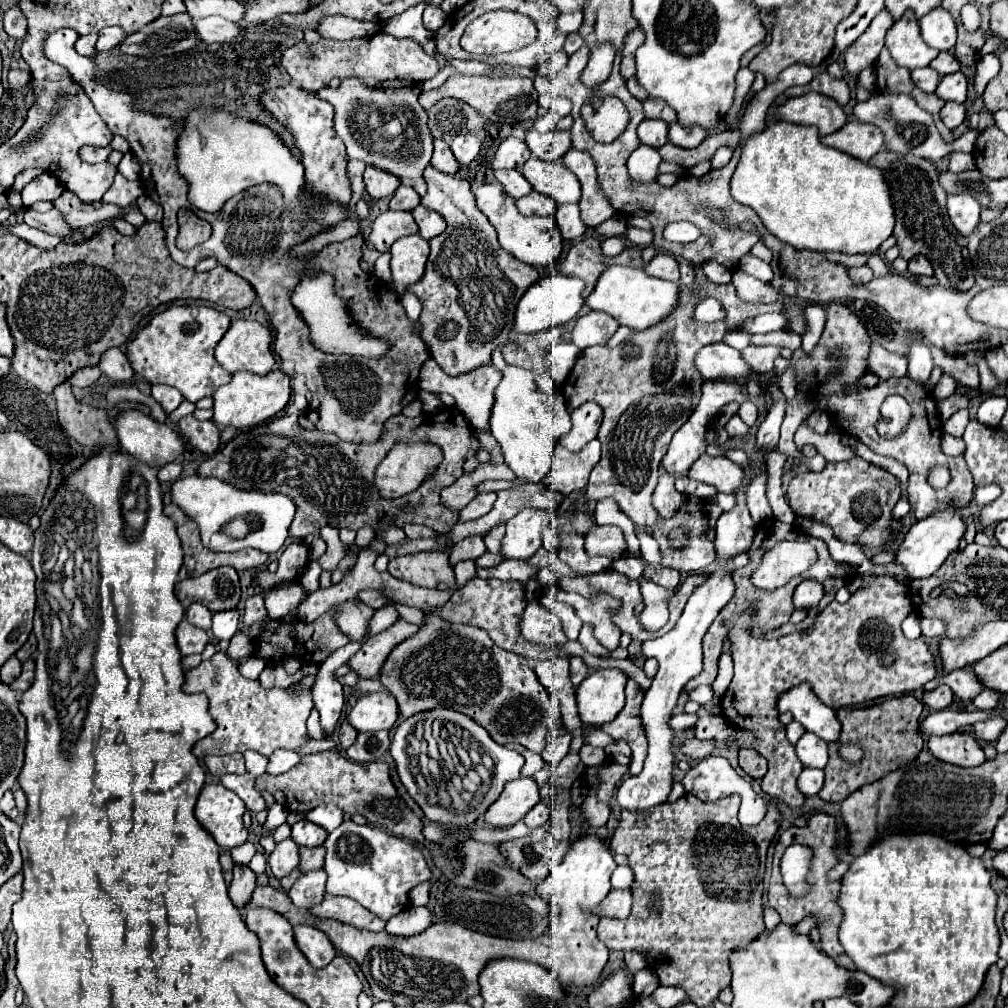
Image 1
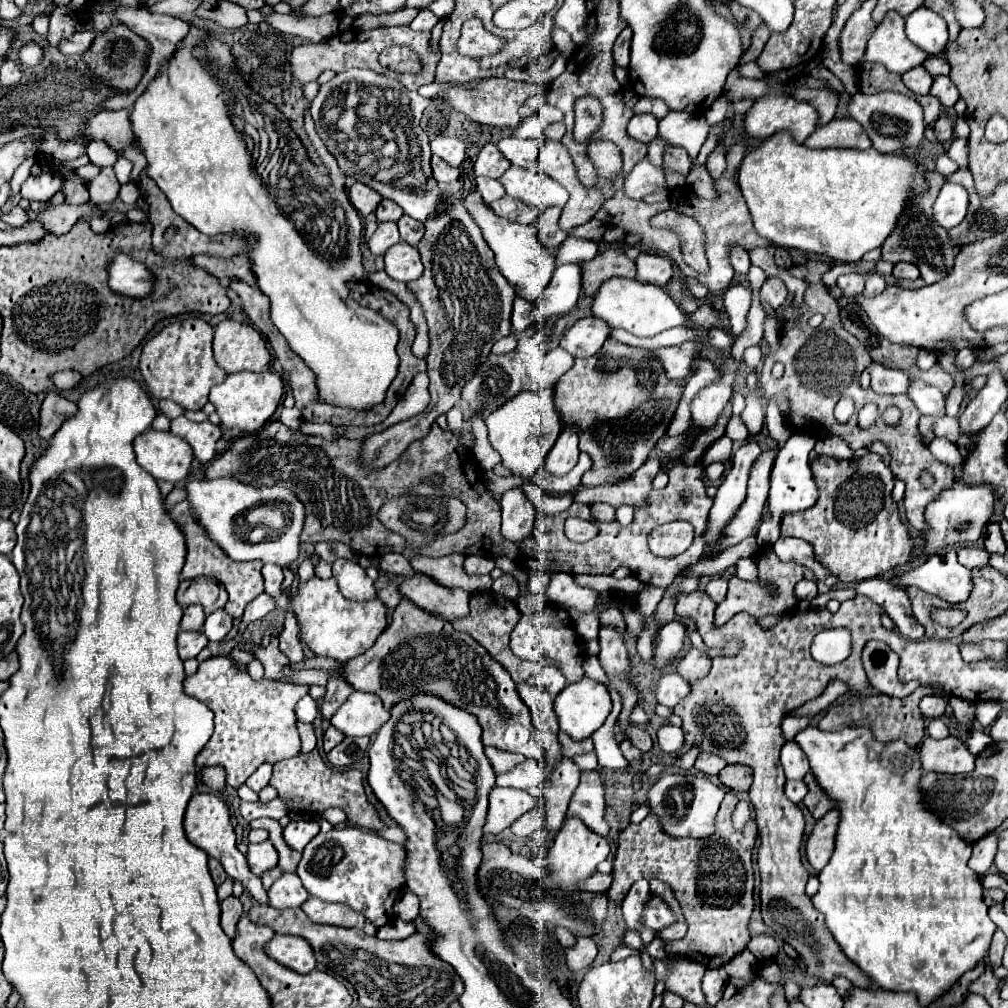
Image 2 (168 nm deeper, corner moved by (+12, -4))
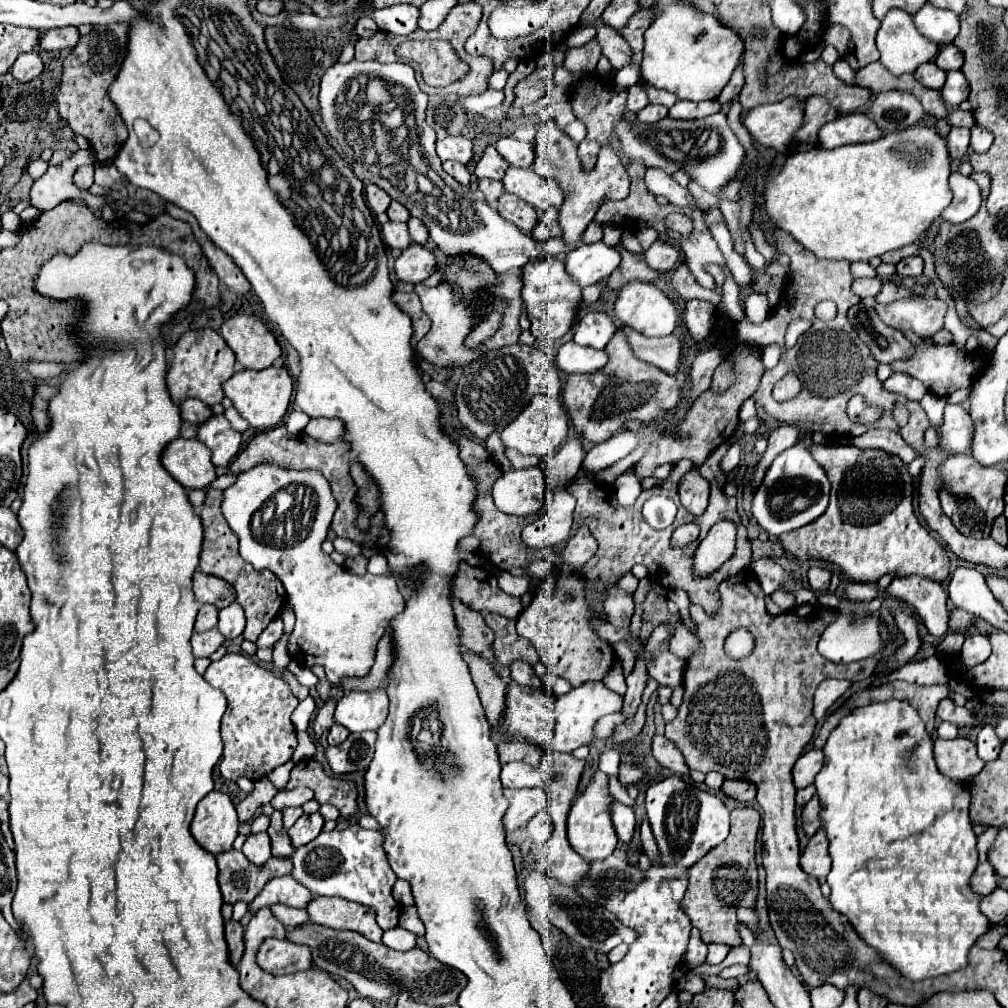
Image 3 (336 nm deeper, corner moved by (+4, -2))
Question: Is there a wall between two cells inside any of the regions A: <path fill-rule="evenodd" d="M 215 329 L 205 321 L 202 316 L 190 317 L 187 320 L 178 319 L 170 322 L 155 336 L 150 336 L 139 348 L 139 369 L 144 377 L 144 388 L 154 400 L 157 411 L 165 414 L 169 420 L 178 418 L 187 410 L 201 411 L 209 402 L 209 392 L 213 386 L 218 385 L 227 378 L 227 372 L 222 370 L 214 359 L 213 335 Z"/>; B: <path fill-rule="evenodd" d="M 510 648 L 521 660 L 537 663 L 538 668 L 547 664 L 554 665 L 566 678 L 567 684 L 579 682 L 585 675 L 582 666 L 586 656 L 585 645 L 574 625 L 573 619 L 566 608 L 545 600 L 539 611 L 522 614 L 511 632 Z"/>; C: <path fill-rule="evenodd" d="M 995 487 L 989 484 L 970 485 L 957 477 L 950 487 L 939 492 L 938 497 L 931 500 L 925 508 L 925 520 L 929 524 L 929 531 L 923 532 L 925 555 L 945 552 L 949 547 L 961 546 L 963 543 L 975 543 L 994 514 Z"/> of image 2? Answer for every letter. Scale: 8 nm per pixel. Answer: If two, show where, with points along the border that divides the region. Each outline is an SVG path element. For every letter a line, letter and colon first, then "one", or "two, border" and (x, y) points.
A: two, border (155, 402), (164, 398), (171, 399), (185, 410)
B: one
C: one

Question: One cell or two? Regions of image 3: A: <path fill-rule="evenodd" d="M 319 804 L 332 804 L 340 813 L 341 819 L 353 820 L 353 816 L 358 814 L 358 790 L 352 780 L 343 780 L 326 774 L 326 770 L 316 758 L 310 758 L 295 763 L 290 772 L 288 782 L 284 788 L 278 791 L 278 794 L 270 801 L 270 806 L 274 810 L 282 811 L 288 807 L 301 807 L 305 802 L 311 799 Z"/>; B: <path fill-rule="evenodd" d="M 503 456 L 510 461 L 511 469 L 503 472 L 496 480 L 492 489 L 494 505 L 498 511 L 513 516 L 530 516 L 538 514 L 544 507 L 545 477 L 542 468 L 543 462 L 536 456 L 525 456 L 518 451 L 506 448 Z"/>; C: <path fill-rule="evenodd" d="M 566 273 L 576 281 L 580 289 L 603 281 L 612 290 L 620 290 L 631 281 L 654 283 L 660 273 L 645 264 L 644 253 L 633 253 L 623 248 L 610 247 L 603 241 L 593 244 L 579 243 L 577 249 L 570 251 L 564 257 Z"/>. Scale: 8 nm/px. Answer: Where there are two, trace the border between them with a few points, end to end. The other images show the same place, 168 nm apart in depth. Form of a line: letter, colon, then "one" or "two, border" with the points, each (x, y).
A: two, border (282, 789), (305, 786), (312, 793), (313, 797)
B: two, border (541, 466), (535, 465), (511, 469)
C: two, border (618, 248), (620, 260), (617, 268), (604, 282)

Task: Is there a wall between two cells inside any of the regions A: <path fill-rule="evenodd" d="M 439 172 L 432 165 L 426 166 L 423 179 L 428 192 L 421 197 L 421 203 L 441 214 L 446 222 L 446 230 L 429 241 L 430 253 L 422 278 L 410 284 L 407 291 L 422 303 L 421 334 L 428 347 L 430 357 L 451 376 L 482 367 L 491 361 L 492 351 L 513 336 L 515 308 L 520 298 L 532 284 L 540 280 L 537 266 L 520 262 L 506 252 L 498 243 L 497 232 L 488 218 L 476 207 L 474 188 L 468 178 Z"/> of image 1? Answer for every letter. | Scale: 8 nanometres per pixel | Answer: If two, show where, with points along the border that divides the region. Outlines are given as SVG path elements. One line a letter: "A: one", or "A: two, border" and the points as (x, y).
A: one

